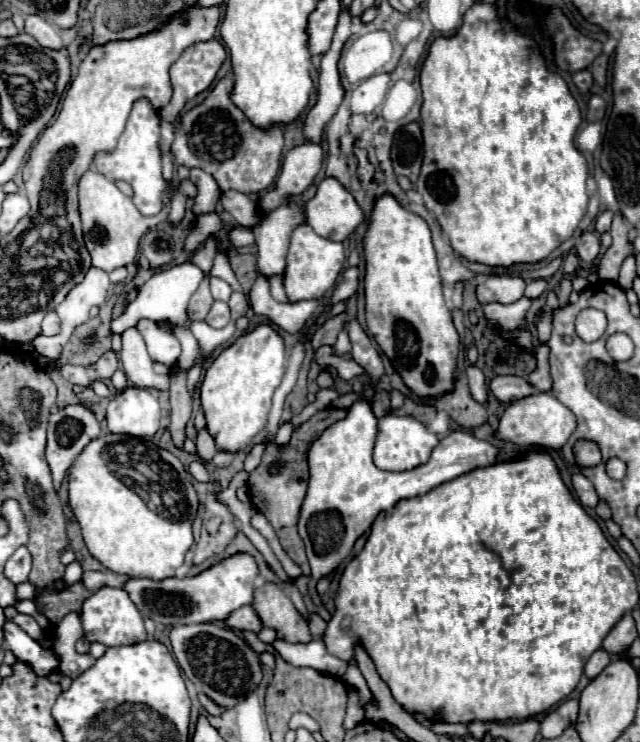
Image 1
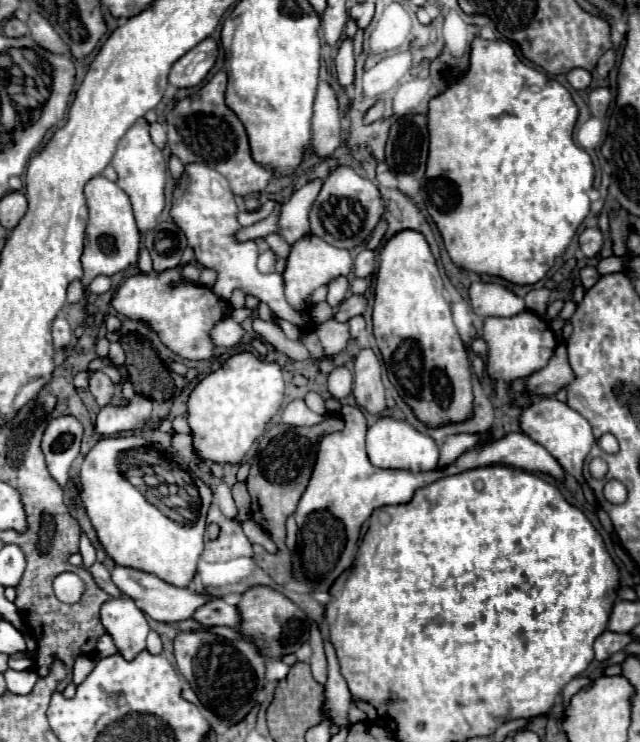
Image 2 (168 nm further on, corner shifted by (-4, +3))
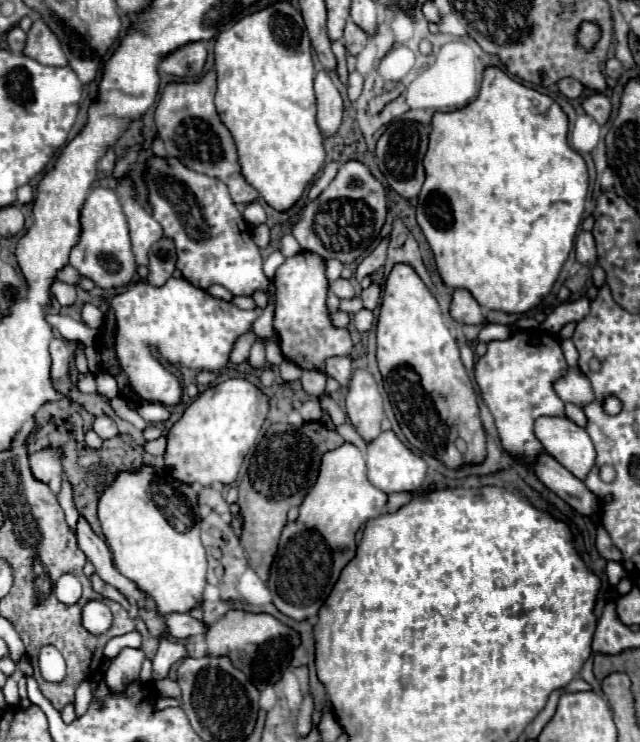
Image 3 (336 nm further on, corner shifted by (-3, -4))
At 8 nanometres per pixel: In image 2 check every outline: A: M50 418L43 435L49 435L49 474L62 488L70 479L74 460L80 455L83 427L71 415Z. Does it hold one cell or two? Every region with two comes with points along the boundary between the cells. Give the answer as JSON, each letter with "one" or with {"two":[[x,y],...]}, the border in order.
{"A":"one"}

